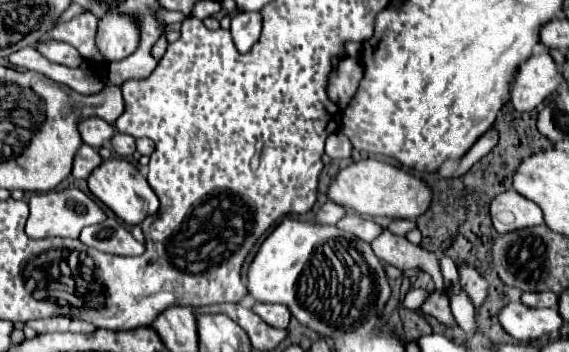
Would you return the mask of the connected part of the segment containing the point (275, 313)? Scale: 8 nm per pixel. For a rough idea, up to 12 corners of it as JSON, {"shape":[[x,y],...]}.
{"shape":[[256,303],[252,311],[268,325],[286,329],[290,309],[286,305]]}

